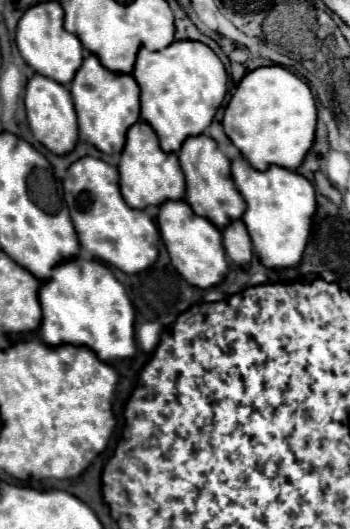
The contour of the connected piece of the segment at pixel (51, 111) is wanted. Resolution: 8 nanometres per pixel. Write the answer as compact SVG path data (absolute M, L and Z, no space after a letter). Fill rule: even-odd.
M34 74L34 78L30 78L26 84L24 106L26 106L30 130L40 144L44 144L50 152L54 152L58 156L74 150L74 146L78 142L78 122L76 122L72 96L70 96L70 90L66 86L54 82L46 76Z

